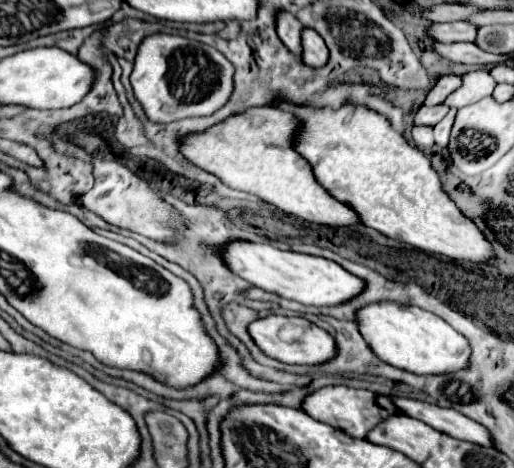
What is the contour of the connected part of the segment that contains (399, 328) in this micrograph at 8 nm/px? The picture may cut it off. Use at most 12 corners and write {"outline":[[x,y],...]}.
{"outline":[[369,304],[359,330],[413,374],[465,370],[471,346],[443,318]]}

